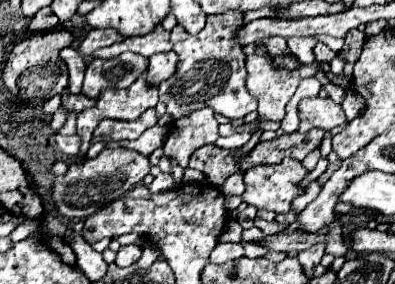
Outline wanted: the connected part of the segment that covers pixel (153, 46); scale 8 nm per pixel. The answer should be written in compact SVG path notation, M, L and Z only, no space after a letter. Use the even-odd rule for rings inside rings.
M156 25L150 33L146 35L140 35L140 37L128 37L116 45L110 45L110 47L104 47L104 49L98 49L96 53L92 53L92 57L96 59L110 59L110 57L116 57L124 51L132 51L132 53L138 53L138 55L144 55L144 57L152 57L156 53L162 53L162 51L170 51L172 49L172 41L170 41L170 33L162 27L162 25Z

